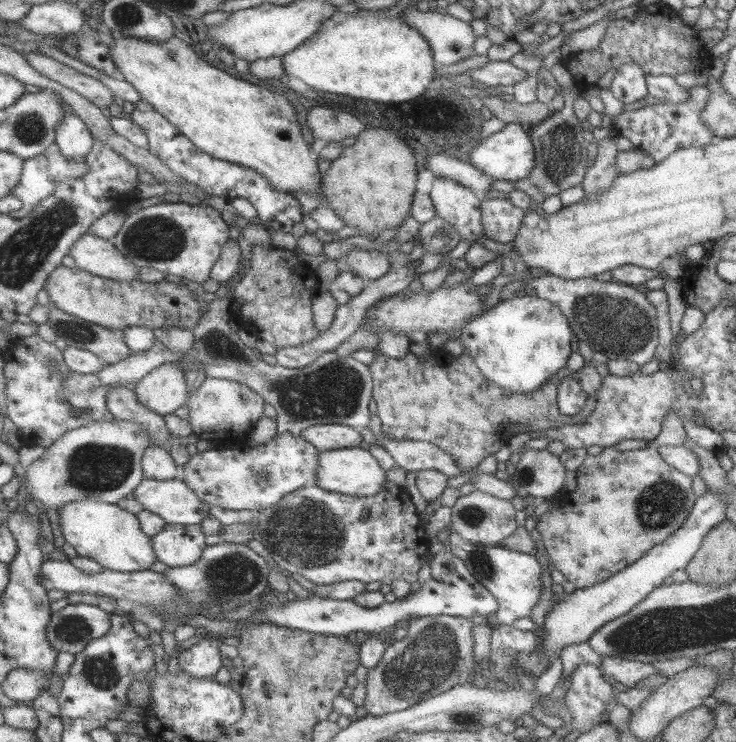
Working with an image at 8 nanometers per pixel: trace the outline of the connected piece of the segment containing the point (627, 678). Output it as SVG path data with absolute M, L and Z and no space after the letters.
M600 655L600 670L611 676L613 680L623 686L633 687L639 680L658 674L658 670L651 663L637 662L621 658Z

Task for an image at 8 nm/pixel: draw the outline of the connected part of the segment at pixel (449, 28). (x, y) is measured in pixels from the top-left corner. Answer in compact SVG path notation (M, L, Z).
M417 7L404 8L402 22L415 28L429 45L436 65L448 65L473 56L473 41L477 38L469 22L436 11L420 12Z

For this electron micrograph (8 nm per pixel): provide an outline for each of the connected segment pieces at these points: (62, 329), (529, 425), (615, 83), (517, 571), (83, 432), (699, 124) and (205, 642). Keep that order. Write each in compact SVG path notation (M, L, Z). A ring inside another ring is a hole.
M50 304L48 326L57 337L64 340L67 347L88 350L103 359L107 365L133 355L124 331L113 331L72 316L57 306Z
M376 347L372 352L374 359L368 364L373 383L372 399L377 404L376 414L380 418L384 438L397 441L425 441L434 444L439 450L446 452L460 470L465 471L476 467L483 457L493 455L517 432L541 432L563 424L585 422L595 409L595 393L602 383L601 376L595 371L594 363L584 363L581 368L573 372L566 366L559 369L533 392L515 394L511 390L503 390L491 384L491 381L487 381L473 359L464 350L457 356L450 355L444 349L430 356L416 356L408 350L399 358L390 358ZM563 377L575 379L587 396L583 409L571 417L561 416L557 411L557 386Z
M634 62L622 64L613 74L608 90L623 104L641 100L647 94L644 76L644 72Z
M452 530L449 534L449 548L451 553L462 559L471 576L495 599L497 608L494 614L498 625L514 625L515 620L527 616L539 600L541 564L537 562L535 555L509 550L499 545L467 542Z
M113 418L83 425L58 438L46 452L27 467L27 483L33 498L59 510L71 501L95 499L119 504L145 478L142 462L150 446L156 444L145 425Z
M693 86L686 89L684 101L675 104L646 104L645 107L619 113L614 117L613 129L617 135L627 138L634 147L648 154L657 163L682 148L699 148L716 141L709 127L701 120L701 113L707 101L706 86Z
M206 634L206 639L201 639L188 649L180 651L177 659L181 670L197 678L214 677L219 672L219 668L226 665L219 648L221 643L219 636Z

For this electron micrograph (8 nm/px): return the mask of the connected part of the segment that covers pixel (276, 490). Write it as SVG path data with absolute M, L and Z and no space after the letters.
M289 432L279 434L261 448L251 450L233 449L206 449L191 455L189 462L184 466L184 481L202 498L205 504L222 506L229 510L261 510L277 505L286 494L299 490L316 482L319 466L320 450L303 436L295 436Z

